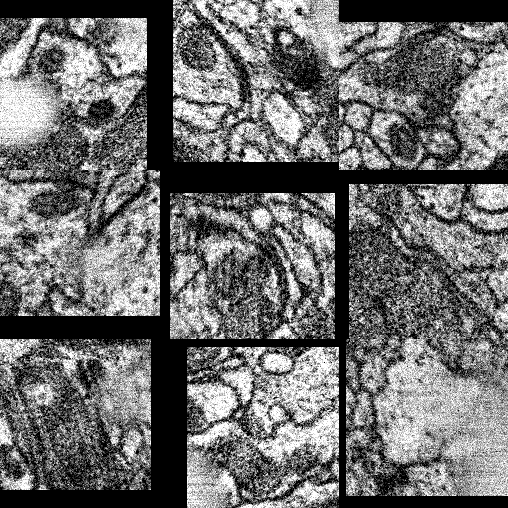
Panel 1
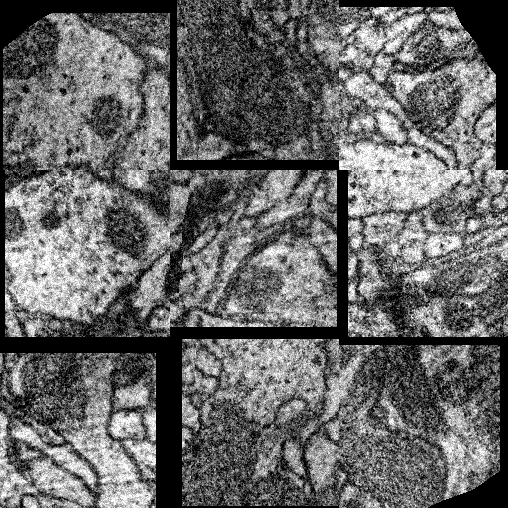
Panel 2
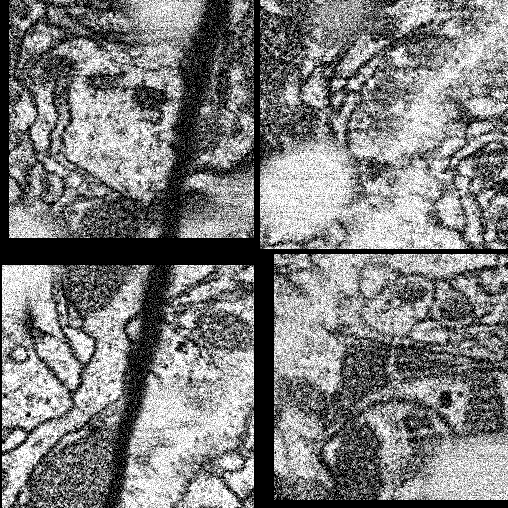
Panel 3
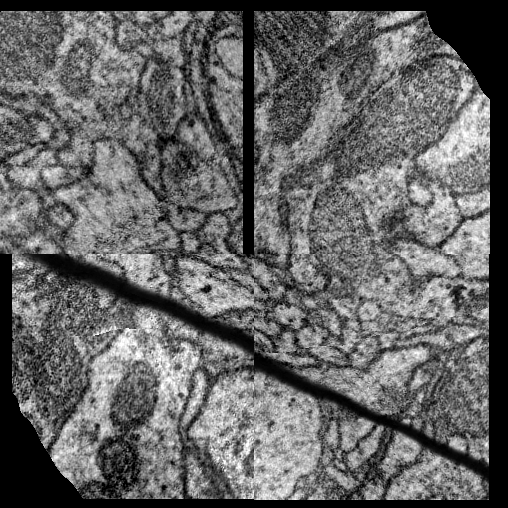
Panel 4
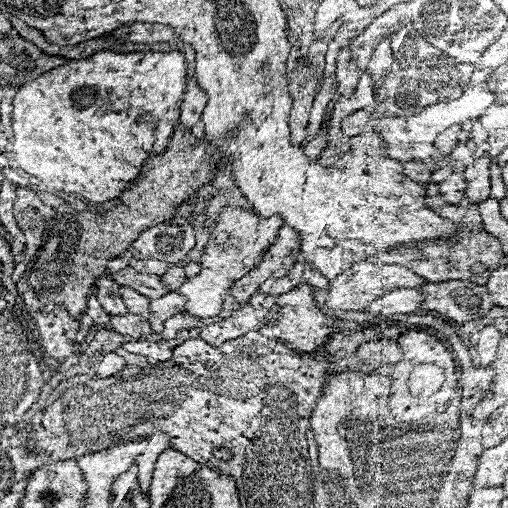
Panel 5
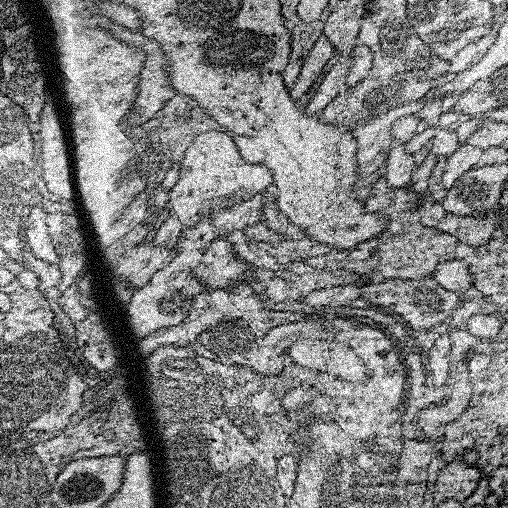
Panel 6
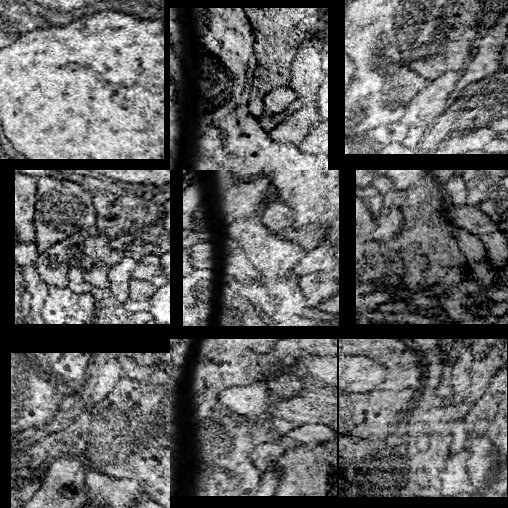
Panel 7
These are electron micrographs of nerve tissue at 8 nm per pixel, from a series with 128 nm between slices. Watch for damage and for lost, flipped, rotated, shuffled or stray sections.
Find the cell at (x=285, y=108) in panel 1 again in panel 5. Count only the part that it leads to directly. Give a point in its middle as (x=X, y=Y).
(x=238, y=242)

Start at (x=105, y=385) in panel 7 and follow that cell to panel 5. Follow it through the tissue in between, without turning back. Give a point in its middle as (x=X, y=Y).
(x=112, y=365)

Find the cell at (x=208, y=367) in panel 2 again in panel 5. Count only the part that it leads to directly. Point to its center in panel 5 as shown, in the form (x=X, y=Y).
(x=132, y=326)

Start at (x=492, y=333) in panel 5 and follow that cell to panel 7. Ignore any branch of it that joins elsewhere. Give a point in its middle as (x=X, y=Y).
(x=461, y=368)

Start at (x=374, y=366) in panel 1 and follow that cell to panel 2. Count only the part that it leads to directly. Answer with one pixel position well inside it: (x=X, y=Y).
(x=379, y=228)

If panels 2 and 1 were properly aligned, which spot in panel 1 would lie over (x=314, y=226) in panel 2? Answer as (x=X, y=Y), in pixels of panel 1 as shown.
(x=234, y=114)

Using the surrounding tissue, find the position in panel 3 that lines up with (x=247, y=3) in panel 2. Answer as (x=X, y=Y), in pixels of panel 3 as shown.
(x=317, y=58)

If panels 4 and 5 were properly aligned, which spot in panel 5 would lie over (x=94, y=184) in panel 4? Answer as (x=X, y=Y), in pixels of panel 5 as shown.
(x=436, y=216)

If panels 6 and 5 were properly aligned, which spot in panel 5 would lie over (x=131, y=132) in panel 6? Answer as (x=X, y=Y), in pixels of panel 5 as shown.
(x=156, y=187)

